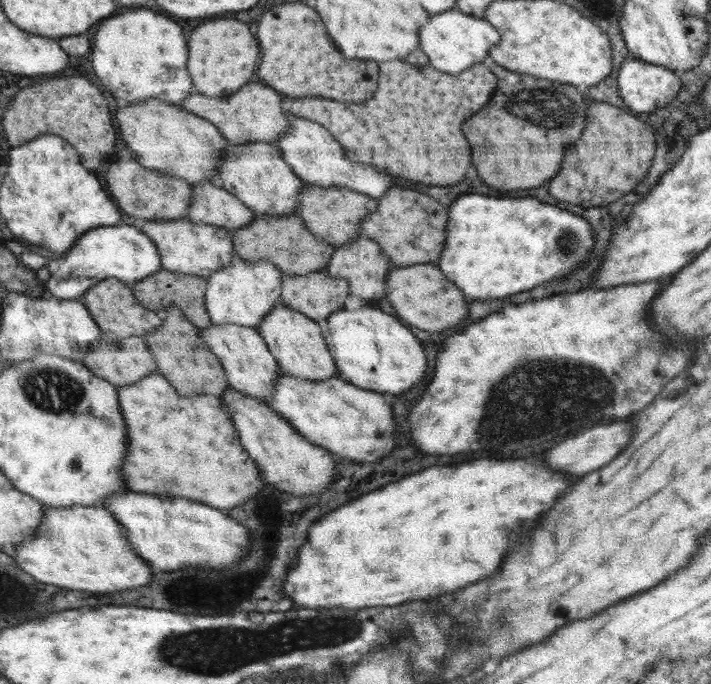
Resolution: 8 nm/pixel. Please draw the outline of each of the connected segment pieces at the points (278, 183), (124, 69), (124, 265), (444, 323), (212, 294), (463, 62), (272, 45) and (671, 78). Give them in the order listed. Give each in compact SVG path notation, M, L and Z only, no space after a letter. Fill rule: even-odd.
M249 142L238 146L227 145L221 153L223 158L218 176L210 179L212 183L218 183L222 189L239 198L257 216L284 216L296 212L298 195L304 191L306 184L283 160L281 150L276 144Z
M146 8L130 10L120 16L104 19L94 36L92 66L102 86L122 100L122 104L131 104L147 98L157 98L182 107L183 100L194 91L193 82L188 74L186 63L188 44L182 34L182 28Z
M138 225L100 226L82 234L66 254L60 258L46 257L30 251L20 240L6 235L5 247L17 256L30 269L40 269L47 264L51 273L46 287L53 297L62 300L79 299L83 294L101 280L114 277L132 287L143 278L161 269L161 260L154 242L142 232Z
M418 264L410 268L392 266L387 274L385 287L385 297L398 314L398 319L416 328L440 332L447 328L456 328L462 320L468 318L468 304L464 302L462 292L452 282L448 282L438 268L430 264Z
M235 253L230 266L207 277L205 307L211 324L239 324L258 328L264 317L280 302L283 272L269 260L248 262Z
M457 8L430 15L419 34L420 50L424 50L424 54L430 58L430 66L448 74L458 74L473 64L482 63L494 44L500 41L500 32L486 19L464 14Z
M282 4L264 14L256 30L260 48L264 50L258 66L262 82L290 98L324 96L338 102L364 102L376 92L378 64L350 60L336 50L316 10L306 4Z
M631 55L622 62L617 81L620 96L624 104L632 111L635 110L640 113L652 112L658 108L668 106L668 104L676 98L681 87L681 77L679 73L668 70L664 68L664 66L658 66L657 64L650 64L649 62L636 59Z

